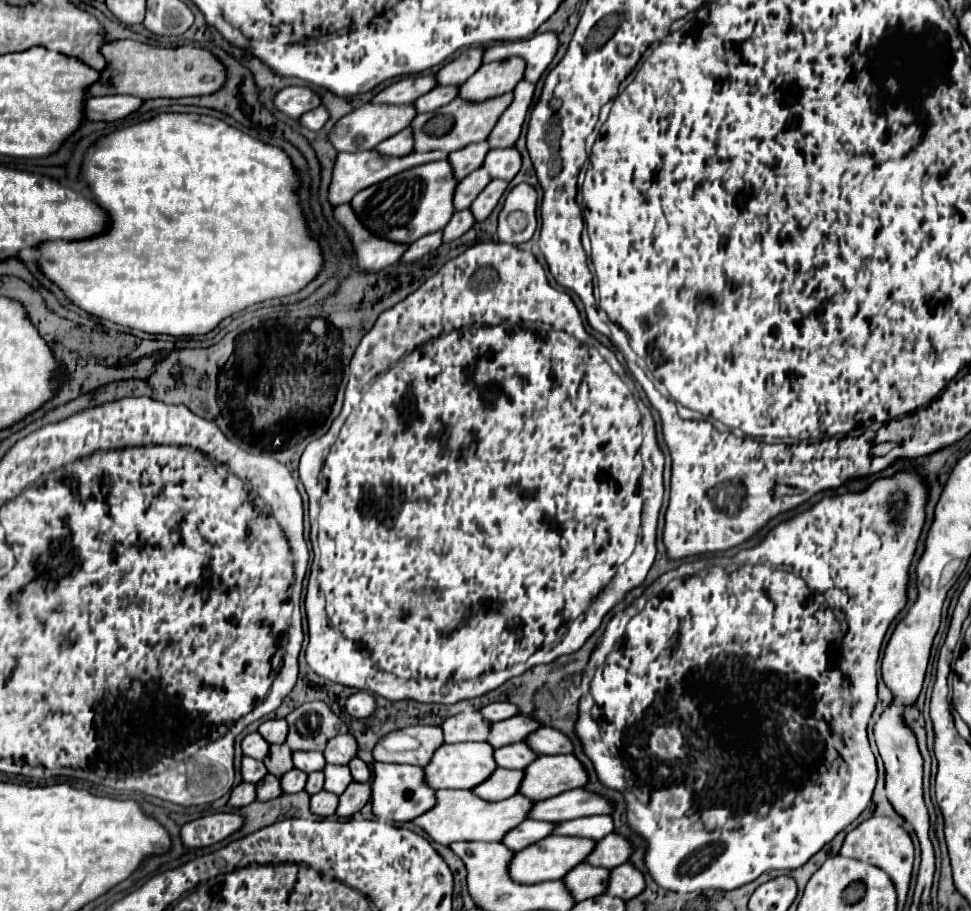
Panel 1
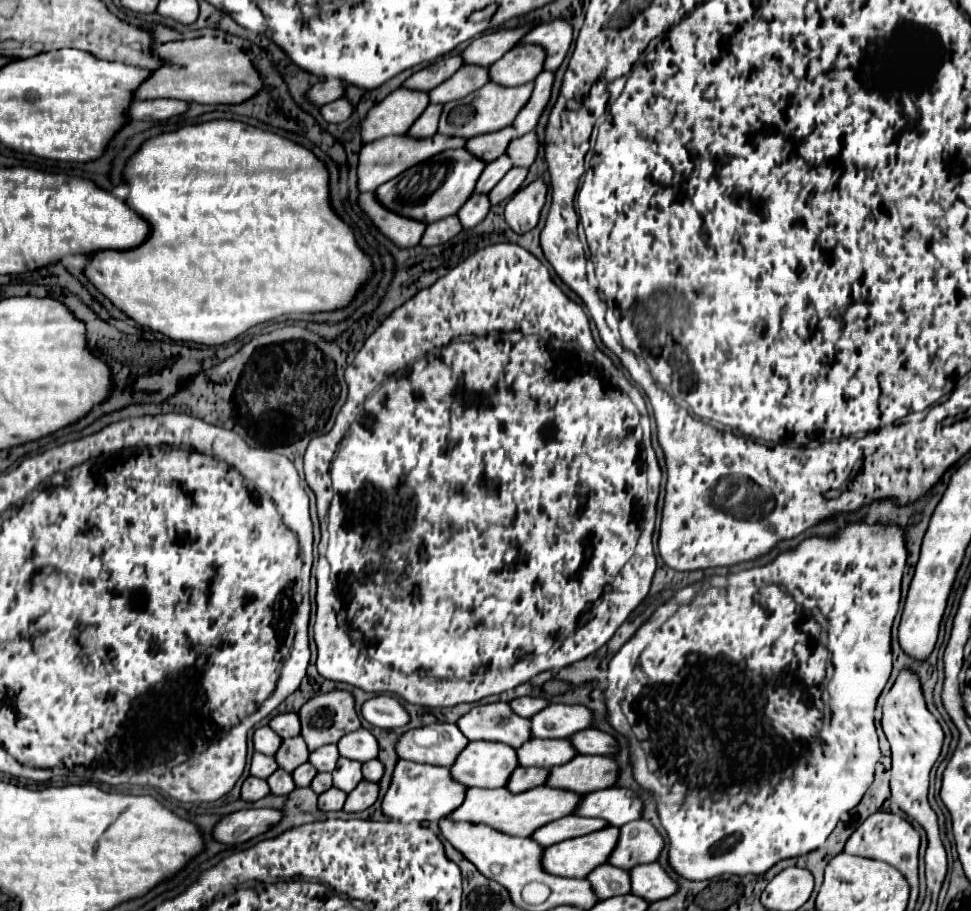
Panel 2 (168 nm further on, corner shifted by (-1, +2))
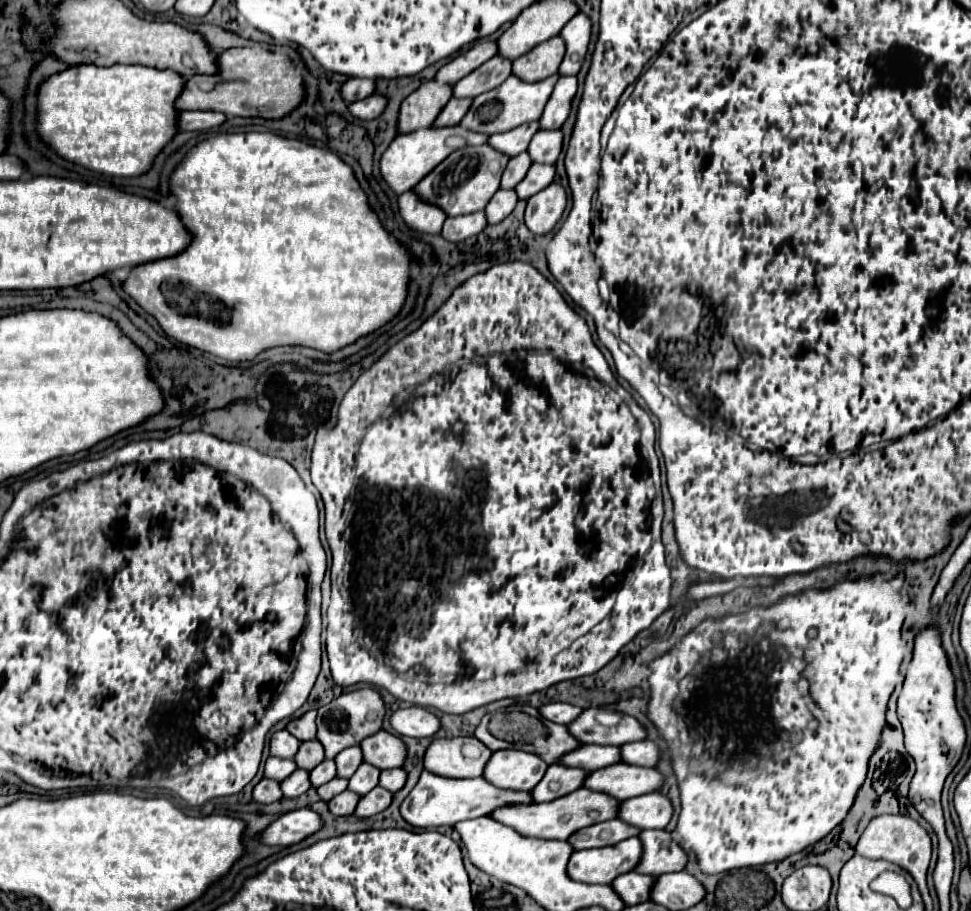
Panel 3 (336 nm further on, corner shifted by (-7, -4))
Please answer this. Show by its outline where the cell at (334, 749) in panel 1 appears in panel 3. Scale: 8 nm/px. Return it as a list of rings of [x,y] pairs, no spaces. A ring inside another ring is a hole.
[[[378,731],[376,735],[366,737],[360,743],[362,757],[366,763],[378,767],[378,769],[394,769],[402,767],[402,759],[406,757],[404,743],[386,731]]]

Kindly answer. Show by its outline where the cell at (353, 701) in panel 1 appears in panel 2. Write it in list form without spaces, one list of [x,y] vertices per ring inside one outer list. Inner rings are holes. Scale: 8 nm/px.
[[[376,695],[368,699],[362,707],[362,715],[368,723],[380,729],[404,727],[410,721],[410,715],[404,709],[404,705],[396,697],[390,697],[390,695]]]

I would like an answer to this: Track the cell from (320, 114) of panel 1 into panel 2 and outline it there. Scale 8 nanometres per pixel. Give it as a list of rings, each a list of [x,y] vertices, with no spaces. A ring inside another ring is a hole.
[[[344,97],[320,107],[320,113],[328,123],[342,123],[352,115],[352,111],[354,111],[354,105]]]

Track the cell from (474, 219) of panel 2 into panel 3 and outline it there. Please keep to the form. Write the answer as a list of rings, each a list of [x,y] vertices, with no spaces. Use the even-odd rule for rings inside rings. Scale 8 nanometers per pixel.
[[[500,189],[498,193],[494,193],[494,197],[492,197],[492,199],[488,201],[488,205],[484,207],[488,225],[496,225],[496,223],[500,223],[502,219],[506,219],[506,217],[512,213],[516,201],[518,201],[518,197],[516,197],[516,193],[514,193],[512,189],[510,189],[510,191]]]

